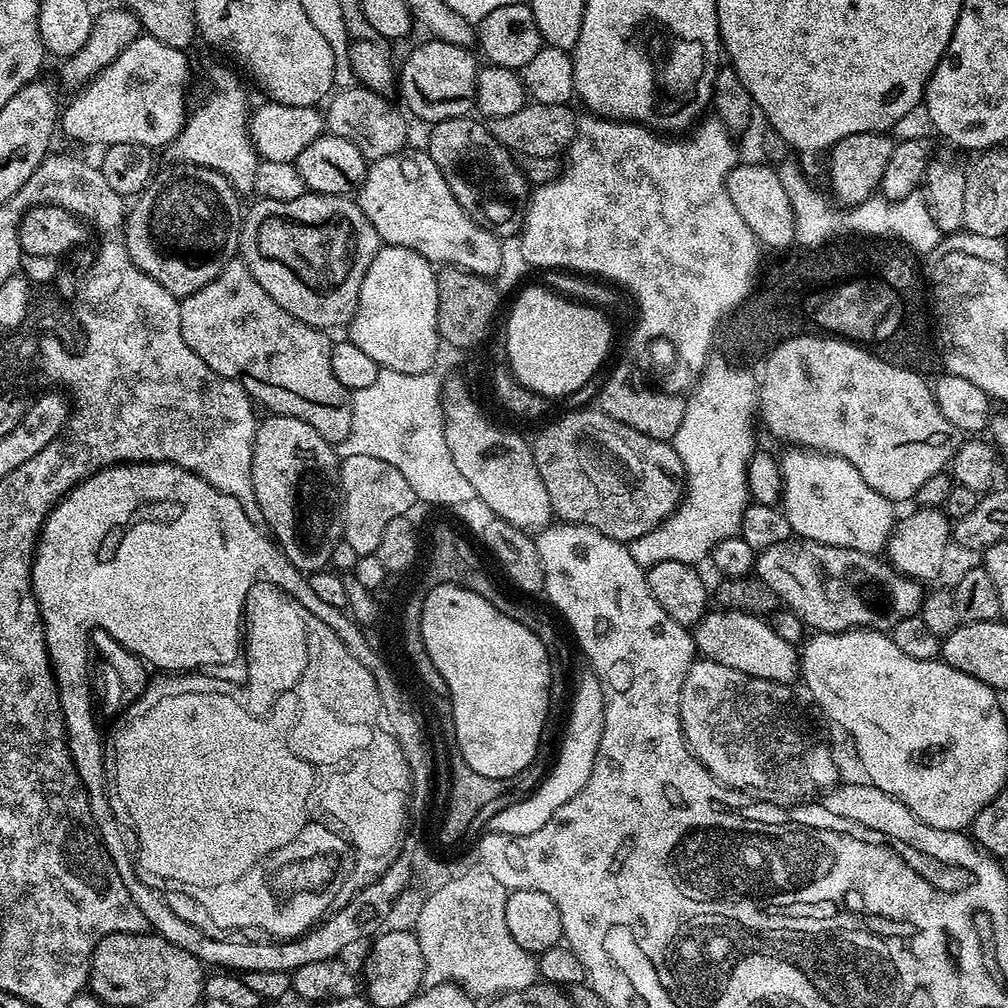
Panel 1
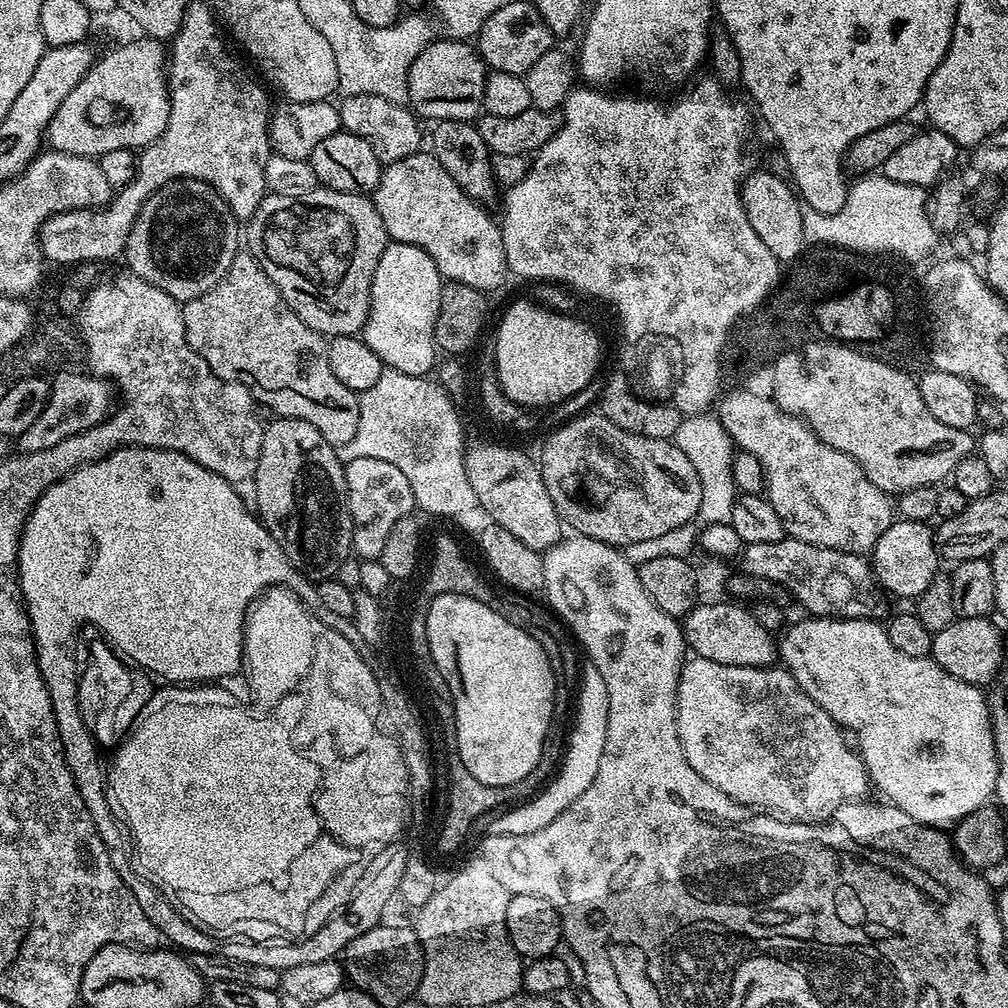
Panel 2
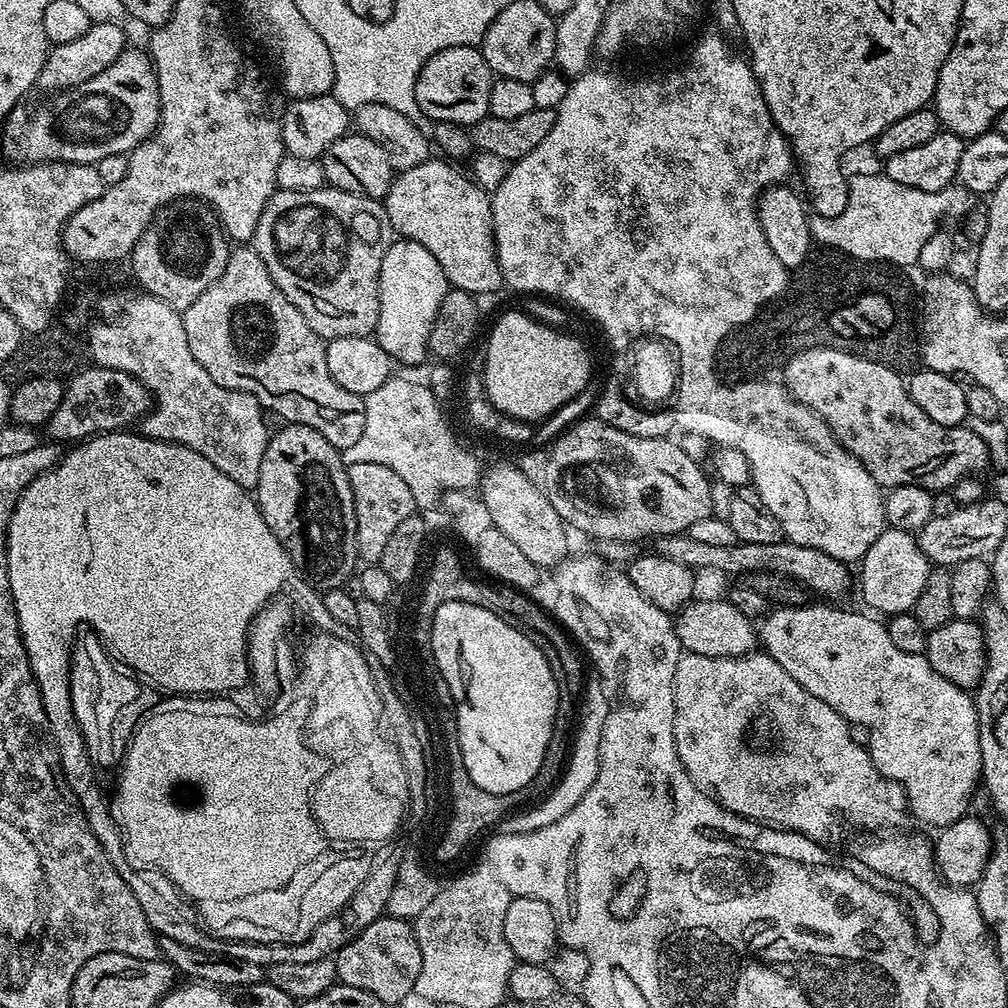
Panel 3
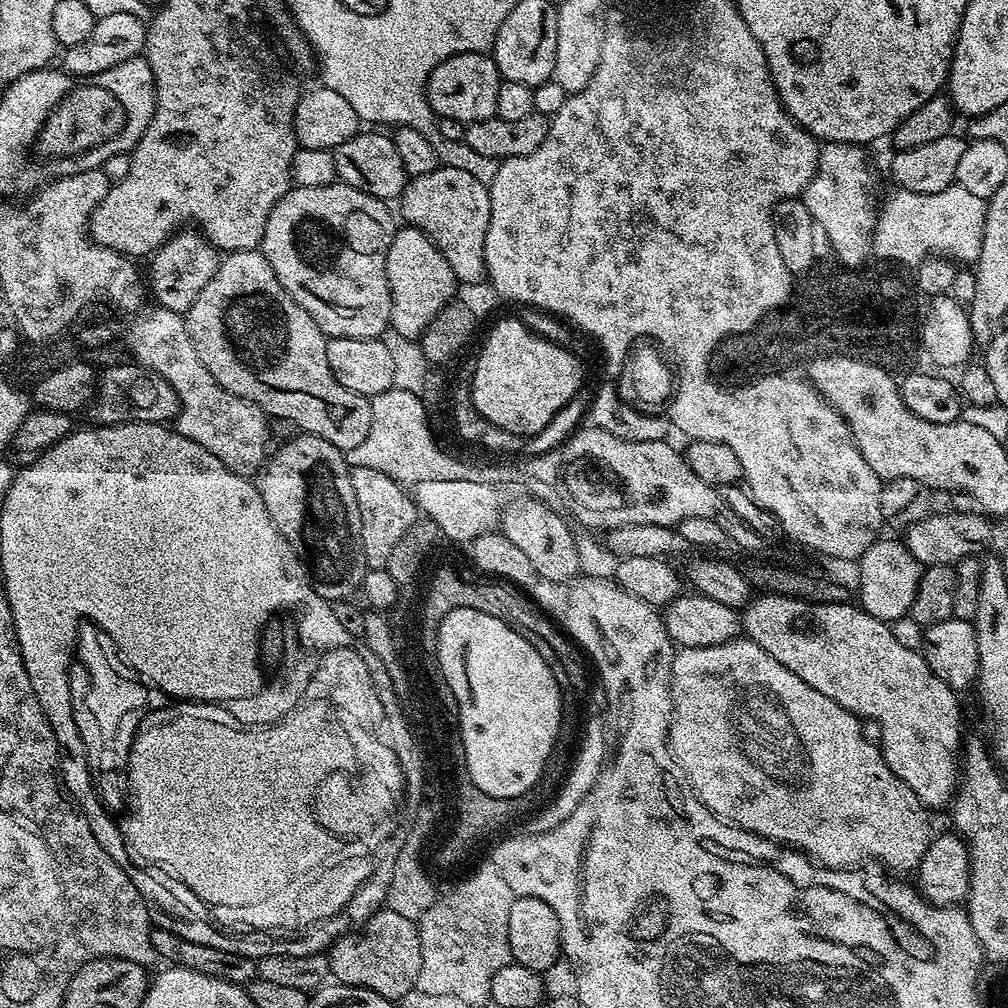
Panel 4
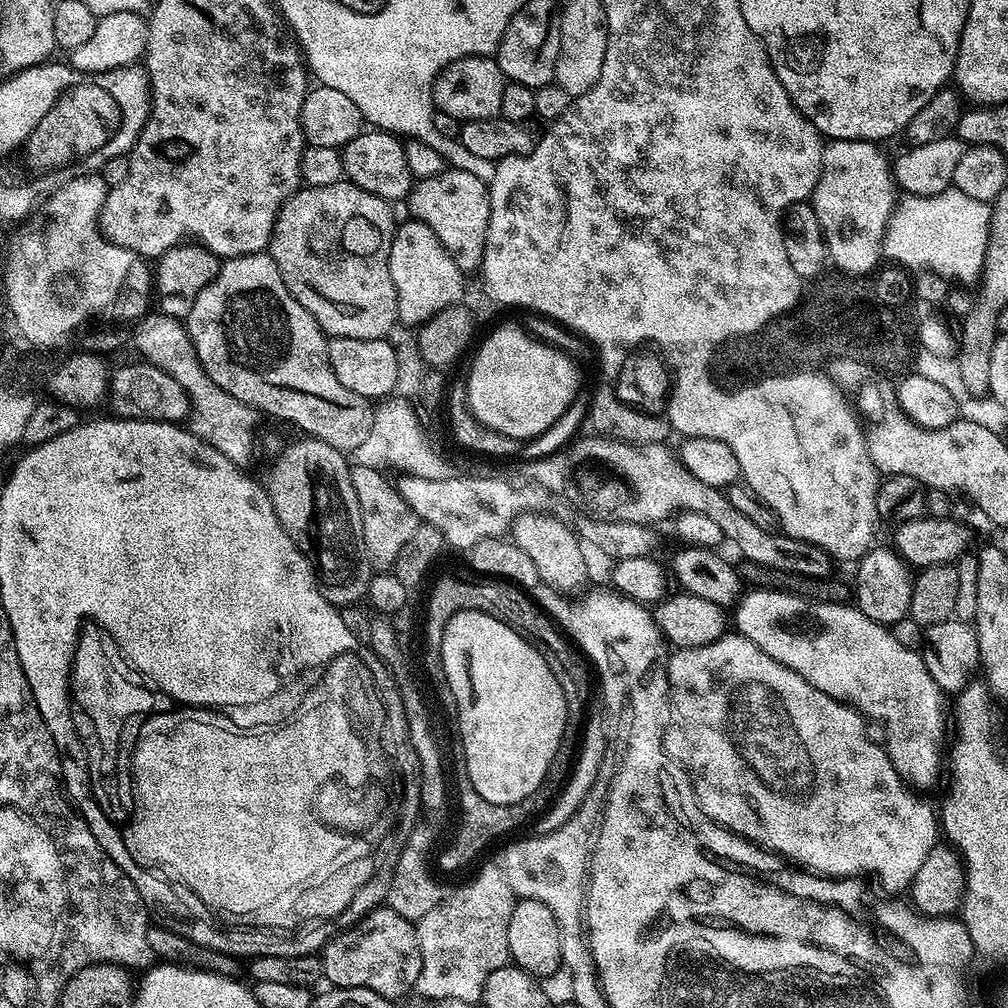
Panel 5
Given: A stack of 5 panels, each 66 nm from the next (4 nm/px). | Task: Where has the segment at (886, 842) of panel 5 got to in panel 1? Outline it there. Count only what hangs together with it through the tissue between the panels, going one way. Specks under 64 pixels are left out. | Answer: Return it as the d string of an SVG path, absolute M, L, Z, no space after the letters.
M697 659L686 674L680 691L680 725L688 748L727 788L759 794L772 802L804 802L815 792L828 788L836 780L836 760L832 752L812 733L812 728L792 709L793 689L730 670L713 660Z

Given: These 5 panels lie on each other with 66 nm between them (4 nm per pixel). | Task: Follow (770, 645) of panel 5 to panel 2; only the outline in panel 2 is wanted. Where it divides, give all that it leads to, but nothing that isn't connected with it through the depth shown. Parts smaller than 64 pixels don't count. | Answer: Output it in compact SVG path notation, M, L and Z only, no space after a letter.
M808 616L803 619L797 624L789 623L783 629L778 640L779 659L782 661L783 667L787 668L798 682L798 686L802 686L802 690L806 694L810 694L810 698L814 698L818 702L818 706L822 706L822 710L826 710L826 714L830 714L830 718L834 718L841 729L847 730L849 733L852 731L856 735L855 747L859 751L860 759L864 762L864 769L868 771L868 779L874 785L875 791L877 788L884 795L881 797L887 798L892 805L900 808L906 814L910 814L910 818L914 818L920 824L937 830L951 829L968 814L987 805L993 799L998 780L996 743L988 713L988 701L985 693L977 685L967 684L946 674L946 670L942 670L942 666L938 666L927 656L910 658L910 654L902 654L902 650L890 646L887 627L875 619L838 620L835 616Z

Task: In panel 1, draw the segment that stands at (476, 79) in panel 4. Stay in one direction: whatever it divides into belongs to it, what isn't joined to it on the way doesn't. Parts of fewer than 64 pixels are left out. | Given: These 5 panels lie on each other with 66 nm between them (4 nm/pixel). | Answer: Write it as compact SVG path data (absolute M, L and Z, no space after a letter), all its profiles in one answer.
M425 39L425 44L420 44L404 60L404 65L398 68L398 92L404 99L404 104L420 120L435 122L438 120L449 120L459 116L469 115L473 111L476 98L476 73L478 63L471 55L469 49L462 46L450 46L450 42L441 40Z

